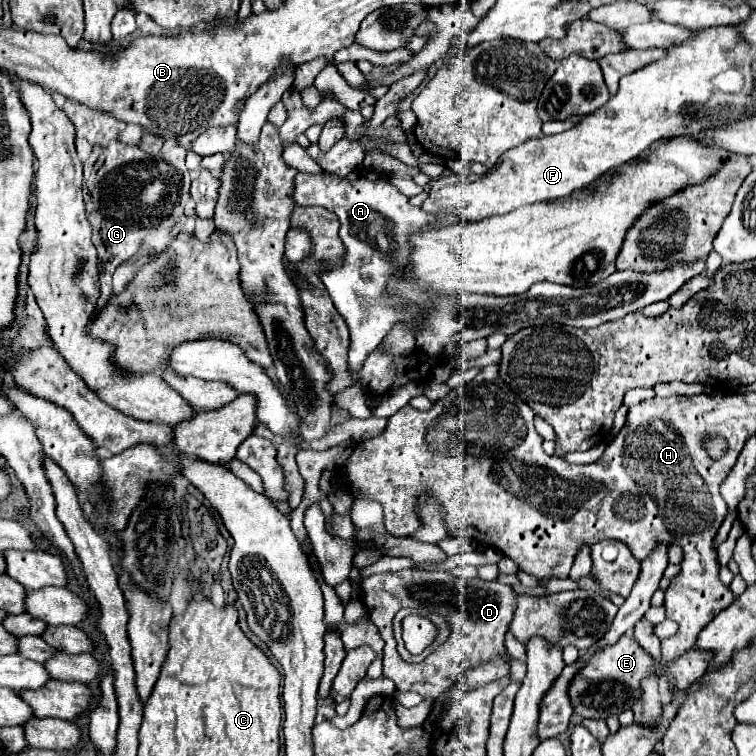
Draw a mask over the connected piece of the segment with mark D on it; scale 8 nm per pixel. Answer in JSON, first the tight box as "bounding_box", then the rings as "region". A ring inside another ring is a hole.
{"bounding_box":[362,569,516,699],"region":[[[402,569],[402,571],[386,571],[386,573],[374,573],[362,581],[362,599],[366,609],[370,609],[370,619],[378,627],[382,639],[386,641],[384,647],[384,677],[392,679],[398,691],[416,691],[424,699],[438,699],[460,673],[464,673],[468,667],[476,667],[482,661],[494,659],[494,657],[506,657],[508,651],[504,647],[504,633],[508,631],[508,625],[516,611],[516,593],[510,585],[504,583],[488,583],[482,579],[458,579],[448,571],[422,571],[422,569]],[[426,601],[426,609],[434,609],[436,613],[444,615],[446,621],[452,627],[452,635],[446,643],[442,643],[432,655],[428,655],[422,663],[412,665],[400,659],[396,651],[396,641],[392,637],[392,617],[402,607],[420,607]]]}

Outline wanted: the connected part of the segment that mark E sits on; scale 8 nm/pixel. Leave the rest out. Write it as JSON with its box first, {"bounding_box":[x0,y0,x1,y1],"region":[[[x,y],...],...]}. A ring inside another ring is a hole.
{"bounding_box":[568,633,658,719],"region":[[[624,633],[614,645],[608,645],[600,651],[596,651],[584,667],[572,677],[568,685],[568,697],[574,707],[574,711],[584,717],[584,719],[606,719],[608,715],[620,715],[622,711],[630,709],[642,695],[640,683],[646,679],[650,673],[654,673],[658,663],[650,653],[646,653],[632,633]],[[612,687],[612,689],[608,689]],[[624,687],[624,689],[616,689]]]}

